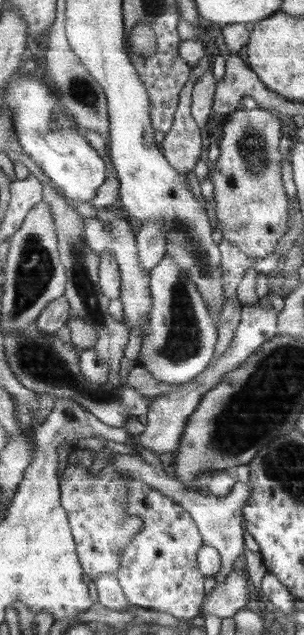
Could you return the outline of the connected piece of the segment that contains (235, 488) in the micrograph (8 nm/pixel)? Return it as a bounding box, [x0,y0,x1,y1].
[109,453,252,583]

